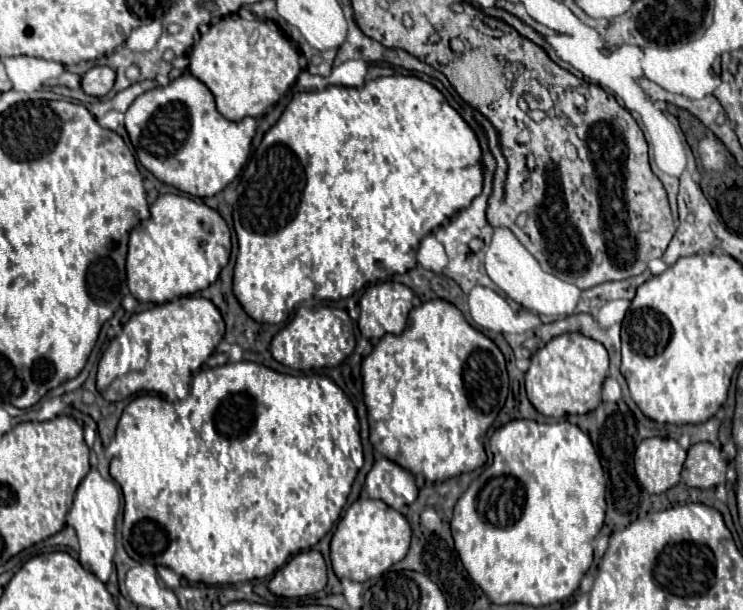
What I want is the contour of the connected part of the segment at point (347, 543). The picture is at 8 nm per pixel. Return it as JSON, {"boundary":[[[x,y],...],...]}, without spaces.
{"boundary":[[[376,499],[354,501],[344,517],[338,521],[330,543],[330,561],[338,579],[366,581],[378,577],[390,569],[390,565],[404,559],[412,539],[410,525],[402,513]]]}

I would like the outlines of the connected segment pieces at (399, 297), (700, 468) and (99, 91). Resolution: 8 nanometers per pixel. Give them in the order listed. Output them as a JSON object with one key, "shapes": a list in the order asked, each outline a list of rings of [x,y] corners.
{"shapes":[[[[396,281],[368,285],[360,299],[358,327],[364,337],[382,337],[386,333],[400,335],[412,309],[414,293]]],[[[712,443],[692,445],[682,469],[682,481],[698,489],[712,489],[726,483],[726,463],[720,457],[720,449]]],[[[92,67],[84,77],[82,77],[82,89],[88,95],[94,97],[104,97],[116,81],[116,73],[110,67]]]]}

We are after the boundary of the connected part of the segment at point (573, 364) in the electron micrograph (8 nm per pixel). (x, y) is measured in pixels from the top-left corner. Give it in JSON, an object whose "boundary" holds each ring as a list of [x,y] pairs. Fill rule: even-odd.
{"boundary":[[[558,335],[538,349],[526,371],[525,389],[530,403],[546,417],[584,415],[600,405],[602,383],[608,375],[608,353],[602,343],[584,335]]]}

